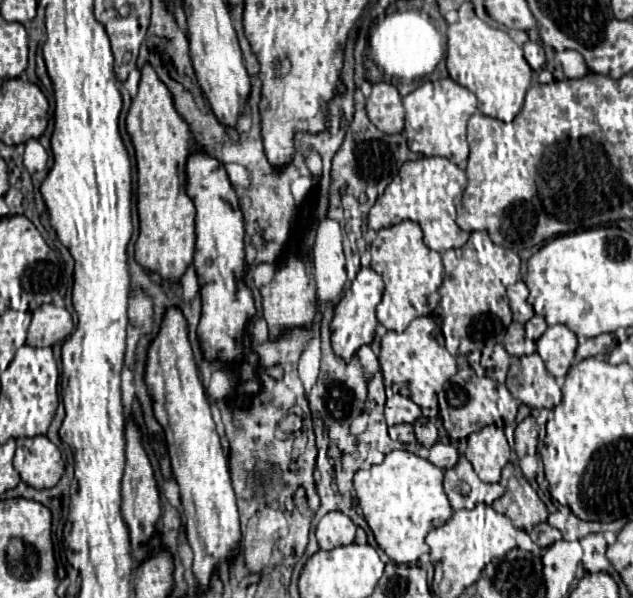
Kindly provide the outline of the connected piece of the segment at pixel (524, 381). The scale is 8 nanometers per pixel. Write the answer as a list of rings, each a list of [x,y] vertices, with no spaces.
[[[530,354],[530,356],[522,356],[518,358],[517,365],[510,364],[510,371],[508,372],[506,382],[504,383],[508,388],[510,394],[520,402],[524,402],[530,408],[554,408],[556,404],[560,404],[562,400],[562,392],[560,386],[556,384],[554,376],[548,374],[542,358],[538,354]]]

